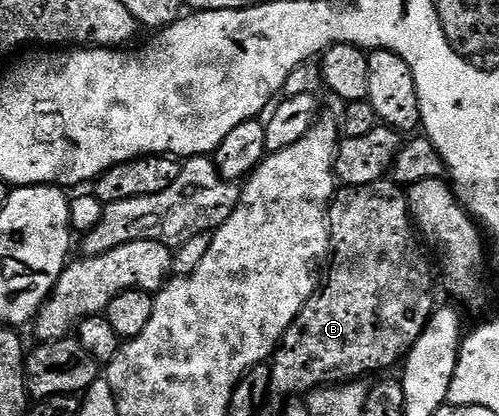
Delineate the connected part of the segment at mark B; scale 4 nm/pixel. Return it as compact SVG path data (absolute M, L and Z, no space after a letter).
M384 180L373 184L365 184L364 186L348 186L340 189L335 197L331 199L329 221L331 223L331 248L329 261L325 266L325 273L322 275L315 295L303 305L297 320L293 320L290 328L283 333L283 340L279 343L273 355L273 361L270 363L271 388L276 395L279 393L291 394L287 396L303 396L324 386L366 379L366 374L371 374L374 370L381 369L382 366L391 366L395 361L398 363L400 359L410 352L412 344L419 339L421 332L437 309L437 303L435 303L435 278L431 275L432 259L430 257L427 259L423 255L424 247L421 245L420 239L417 237L416 227L413 225L411 207L407 204L407 195L394 182Z

